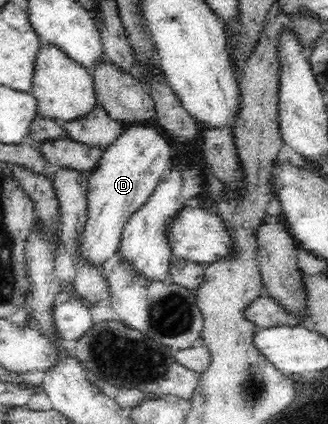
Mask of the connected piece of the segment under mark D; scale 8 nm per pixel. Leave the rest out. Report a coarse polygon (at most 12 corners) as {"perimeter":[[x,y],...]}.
{"perimeter":[[125,125],[88,178],[78,254],[90,268],[184,147]]}

